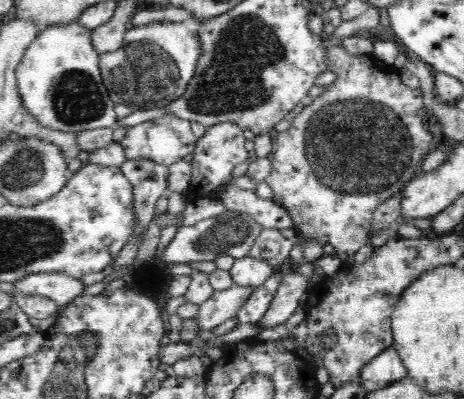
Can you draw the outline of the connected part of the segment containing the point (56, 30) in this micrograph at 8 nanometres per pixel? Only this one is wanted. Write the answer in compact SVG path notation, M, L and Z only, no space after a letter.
M78 20L68 25L52 25L28 46L16 66L16 83L26 112L42 126L65 133L115 127L114 111L108 88L104 85L99 54L91 42L91 30Z

